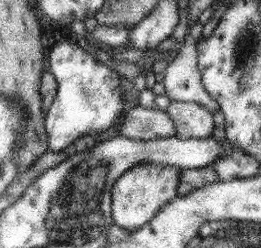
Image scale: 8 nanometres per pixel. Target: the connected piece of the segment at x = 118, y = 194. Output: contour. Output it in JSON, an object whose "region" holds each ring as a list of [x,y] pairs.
{"region":[[[138,164],[117,178],[116,184],[110,190],[112,220],[121,230],[131,232],[143,227],[157,215],[165,204],[178,196],[179,172],[171,166],[157,164]]]}

